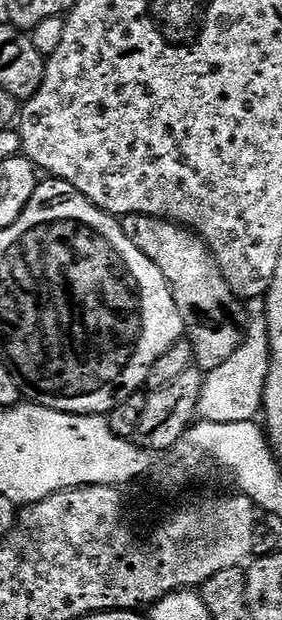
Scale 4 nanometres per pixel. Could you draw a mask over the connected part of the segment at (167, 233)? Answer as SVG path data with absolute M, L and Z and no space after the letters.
M152 215L138 216L137 223L139 223L137 242L141 253L145 253L145 257L149 257L153 265L157 265L157 269L161 269L161 277L165 277L173 293L177 313L181 313L186 338L188 340L191 338L191 351L195 354L194 366L206 373L217 369L217 365L225 365L225 361L229 361L229 357L237 353L241 341L247 335L247 309L244 300L235 296L233 289L229 289L229 281L225 281L215 260L215 254L207 248L206 241L191 228Z

